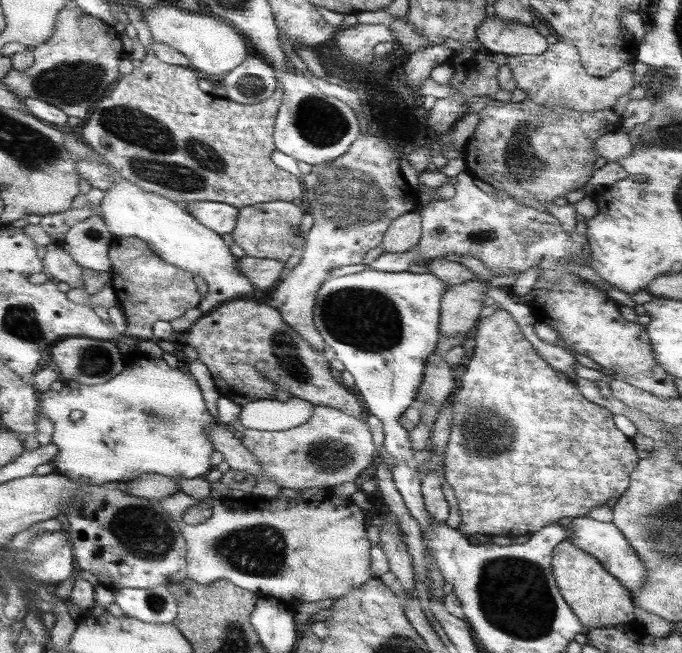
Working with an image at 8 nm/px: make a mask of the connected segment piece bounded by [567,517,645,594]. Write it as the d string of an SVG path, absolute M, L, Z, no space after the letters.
M578 517L572 519L569 525L569 537L567 540L573 542L573 546L579 552L592 555L596 560L601 562L601 565L615 576L625 586L631 594L634 589L637 589L644 580L645 566L641 562L636 551L628 544L623 532L614 526L612 521L600 522L590 517Z

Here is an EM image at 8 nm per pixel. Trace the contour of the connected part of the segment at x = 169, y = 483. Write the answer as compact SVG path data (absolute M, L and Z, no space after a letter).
M143 474L126 483L129 495L144 498L150 501L162 501L162 499L180 492L178 484L161 474Z

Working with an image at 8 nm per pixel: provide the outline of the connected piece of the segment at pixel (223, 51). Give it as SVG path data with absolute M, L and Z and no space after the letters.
M167 3L150 9L143 14L143 21L150 27L152 40L175 48L189 60L189 66L202 76L225 76L233 68L246 60L246 42L242 44L242 36L226 22L210 16L202 16L184 11Z

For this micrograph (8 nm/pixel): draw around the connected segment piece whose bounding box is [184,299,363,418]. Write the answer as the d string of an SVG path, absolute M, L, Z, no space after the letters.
M236 299L215 308L211 313L200 317L186 332L185 345L194 348L198 353L197 360L208 367L212 373L212 381L221 397L228 398L244 407L244 404L256 400L276 399L278 391L286 391L292 397L311 402L314 407L326 406L334 408L346 415L361 418L363 403L340 386L330 373L330 363L320 352L316 352L296 330L284 322L276 308L251 301Z

